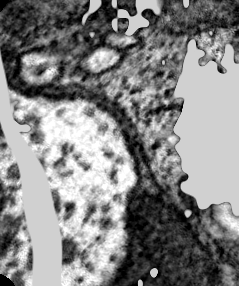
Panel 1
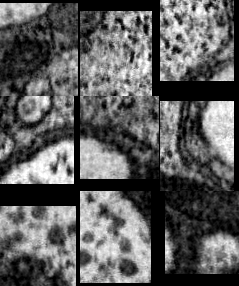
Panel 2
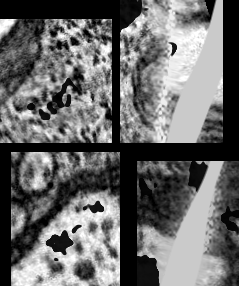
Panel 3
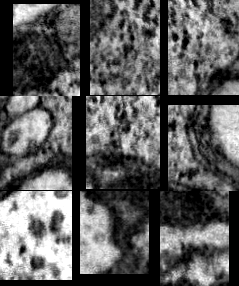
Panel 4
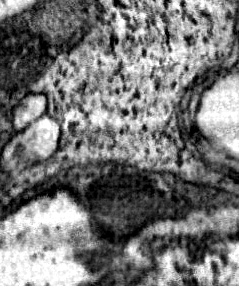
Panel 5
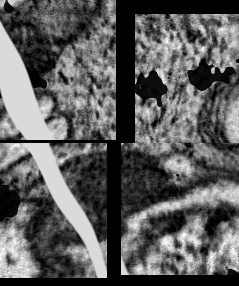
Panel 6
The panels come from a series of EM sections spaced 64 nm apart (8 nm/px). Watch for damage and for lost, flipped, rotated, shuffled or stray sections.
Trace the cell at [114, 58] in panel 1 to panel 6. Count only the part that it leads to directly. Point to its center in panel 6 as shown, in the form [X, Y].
[0, 153]

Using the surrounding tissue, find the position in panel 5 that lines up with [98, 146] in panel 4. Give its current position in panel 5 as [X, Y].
[92, 148]

